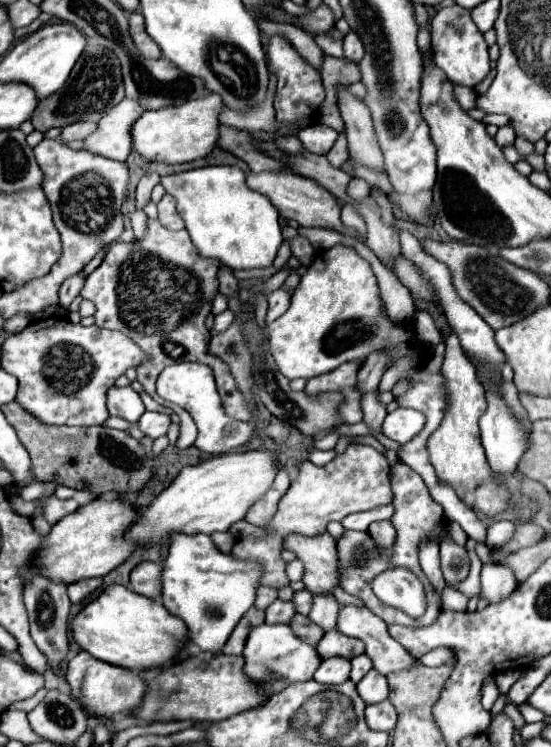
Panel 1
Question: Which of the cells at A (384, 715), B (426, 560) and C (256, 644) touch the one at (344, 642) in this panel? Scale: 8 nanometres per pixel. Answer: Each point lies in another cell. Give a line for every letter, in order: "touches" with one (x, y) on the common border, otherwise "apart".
A: apart
B: apart
C: touches (317, 653)

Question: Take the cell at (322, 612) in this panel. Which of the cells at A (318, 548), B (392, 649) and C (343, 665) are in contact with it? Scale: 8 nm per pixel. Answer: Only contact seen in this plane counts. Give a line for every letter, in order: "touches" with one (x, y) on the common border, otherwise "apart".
A: touches (321, 593)
B: touches (337, 616)
C: apart

